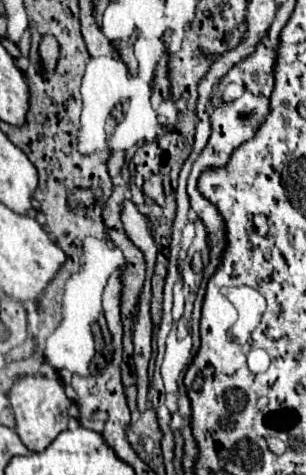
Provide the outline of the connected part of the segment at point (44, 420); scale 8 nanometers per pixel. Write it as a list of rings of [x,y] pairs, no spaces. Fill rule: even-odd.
[[[40,374],[18,378],[8,398],[16,416],[16,432],[32,452],[44,452],[52,444],[52,440],[66,428],[66,420],[58,420],[58,416],[66,418],[72,400],[64,394],[64,384],[60,380],[48,380]]]

